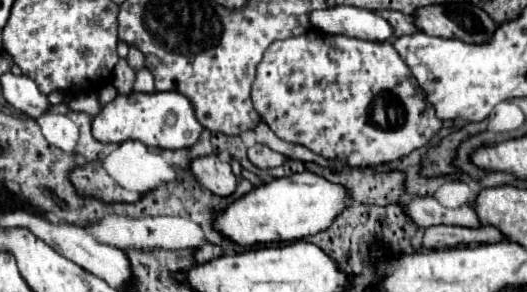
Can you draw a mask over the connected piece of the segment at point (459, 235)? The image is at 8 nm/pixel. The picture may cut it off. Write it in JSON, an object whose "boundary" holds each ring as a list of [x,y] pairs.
{"boundary":[[[435,225],[425,229],[423,247],[441,249],[441,247],[457,247],[457,245],[485,245],[507,241],[507,237],[493,225],[479,227],[459,227],[459,225]]]}

